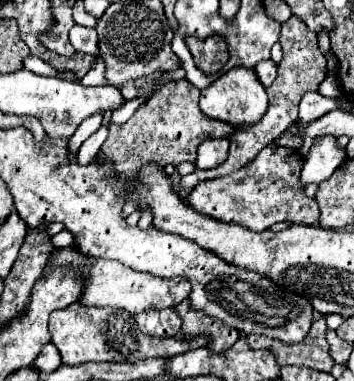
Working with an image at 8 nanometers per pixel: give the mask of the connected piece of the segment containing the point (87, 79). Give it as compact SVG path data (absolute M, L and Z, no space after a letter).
M95 57L93 61L93 69L89 73L85 73L85 77L81 79L83 85L109 85L107 77L105 77L105 65L101 57Z

